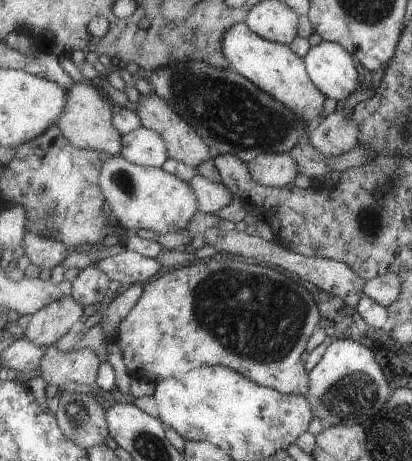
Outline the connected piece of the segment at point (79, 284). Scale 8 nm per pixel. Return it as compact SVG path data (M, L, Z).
M93 265L79 271L74 278L71 295L83 306L89 306L101 302L114 286L111 276Z

